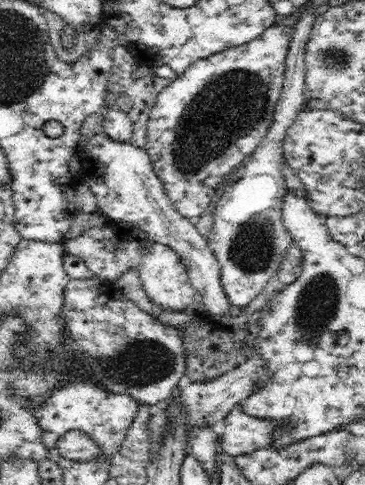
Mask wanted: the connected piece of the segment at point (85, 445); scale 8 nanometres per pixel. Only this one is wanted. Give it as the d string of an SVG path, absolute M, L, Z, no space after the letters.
M76 429L70 430L58 439L58 451L68 461L90 462L101 457L100 448L96 442L84 432Z

